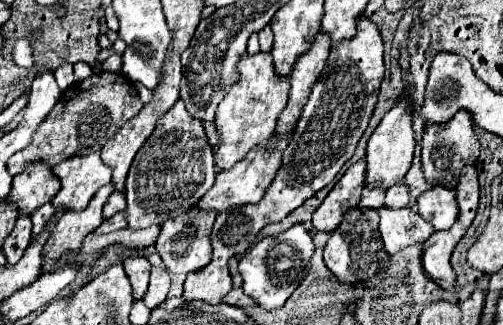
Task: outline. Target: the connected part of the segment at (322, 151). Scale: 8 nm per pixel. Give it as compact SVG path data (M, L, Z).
M363 16L355 38L339 42L331 48L323 76L315 84L311 98L303 108L303 116L299 118L299 124L295 126L295 132L283 152L283 166L267 188L263 200L251 206L233 208L231 212L221 212L217 216L211 230L213 260L207 268L203 268L203 272L187 276L183 292L185 302L203 300L207 304L221 304L233 288L227 260L245 254L255 244L257 234L265 224L283 220L337 176L343 164L355 154L357 142L373 116L383 74L385 64L381 34L377 26Z

